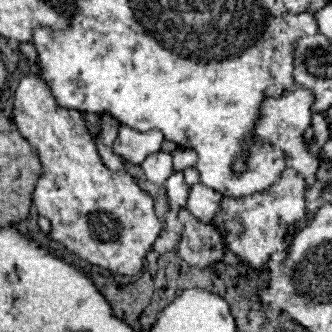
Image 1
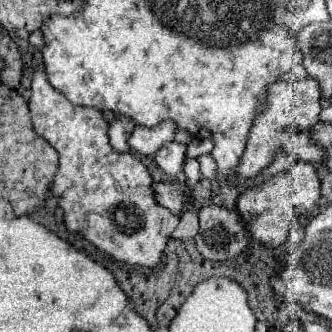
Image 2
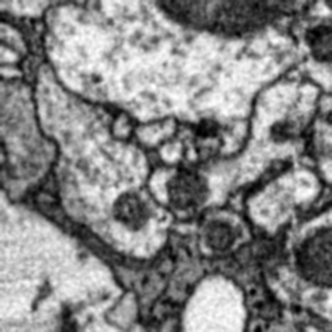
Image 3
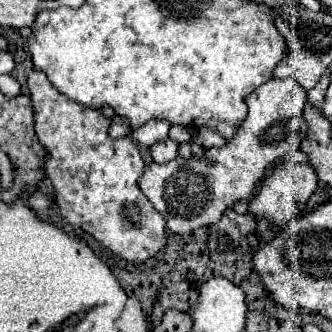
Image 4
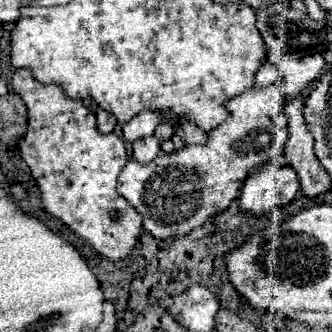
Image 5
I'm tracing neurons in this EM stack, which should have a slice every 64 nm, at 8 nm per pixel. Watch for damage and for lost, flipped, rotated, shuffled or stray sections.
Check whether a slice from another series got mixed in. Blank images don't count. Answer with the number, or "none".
none

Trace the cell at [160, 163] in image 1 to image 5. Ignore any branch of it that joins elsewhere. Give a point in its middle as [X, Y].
[146, 151]

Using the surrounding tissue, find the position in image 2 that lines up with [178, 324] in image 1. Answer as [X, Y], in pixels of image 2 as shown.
[197, 316]

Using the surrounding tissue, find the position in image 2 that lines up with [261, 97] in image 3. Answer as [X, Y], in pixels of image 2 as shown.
[256, 97]

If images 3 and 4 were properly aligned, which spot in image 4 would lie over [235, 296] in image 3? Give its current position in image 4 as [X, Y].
[237, 297]

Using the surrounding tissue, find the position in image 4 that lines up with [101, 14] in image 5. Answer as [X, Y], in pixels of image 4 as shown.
[112, 14]

